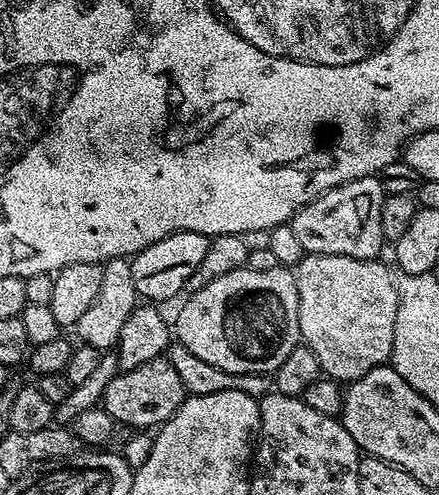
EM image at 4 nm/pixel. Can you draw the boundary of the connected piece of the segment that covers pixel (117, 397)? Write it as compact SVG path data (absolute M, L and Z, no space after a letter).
M160 356L149 360L149 364L141 364L141 368L125 370L115 375L113 380L103 390L103 409L113 416L113 420L120 427L152 428L168 422L183 403L185 391L177 370L166 357Z

